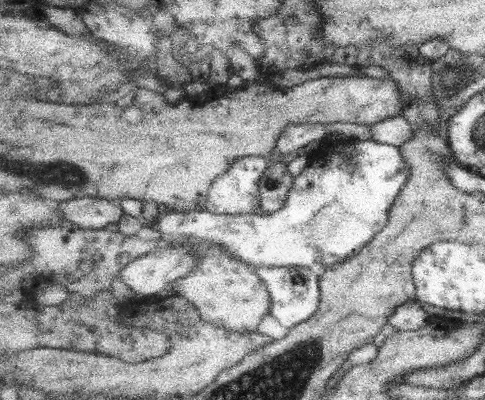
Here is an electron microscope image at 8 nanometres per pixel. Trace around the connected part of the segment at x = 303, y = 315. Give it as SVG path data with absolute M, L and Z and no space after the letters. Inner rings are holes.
M264 266L255 268L254 271L263 279L269 292L271 292L272 306L270 314L285 328L291 329L297 324L311 319L320 310L320 276L317 276L310 268Z

